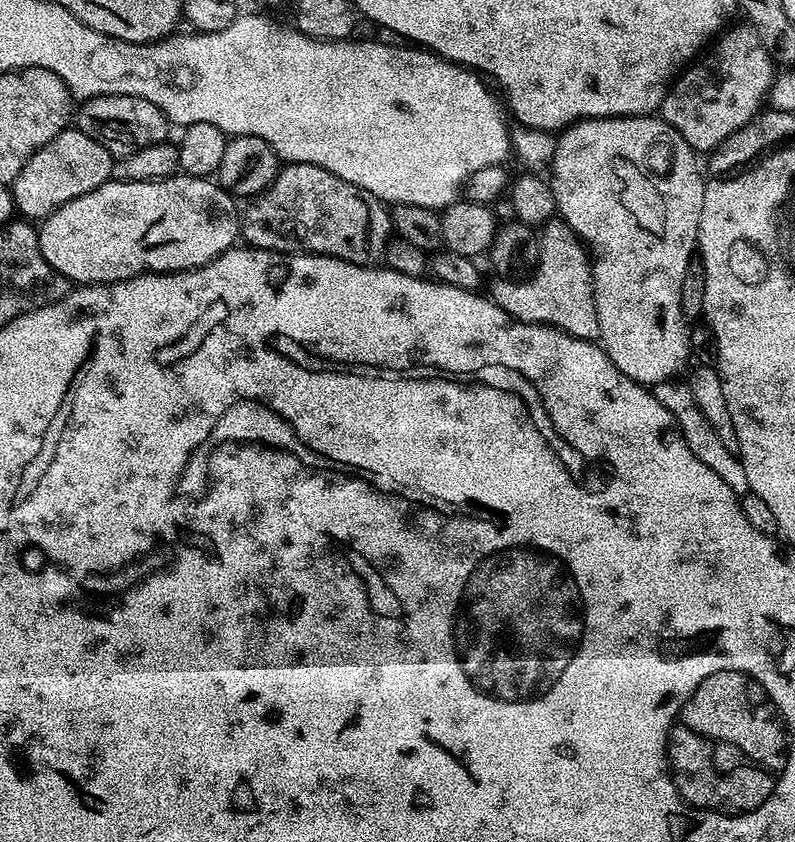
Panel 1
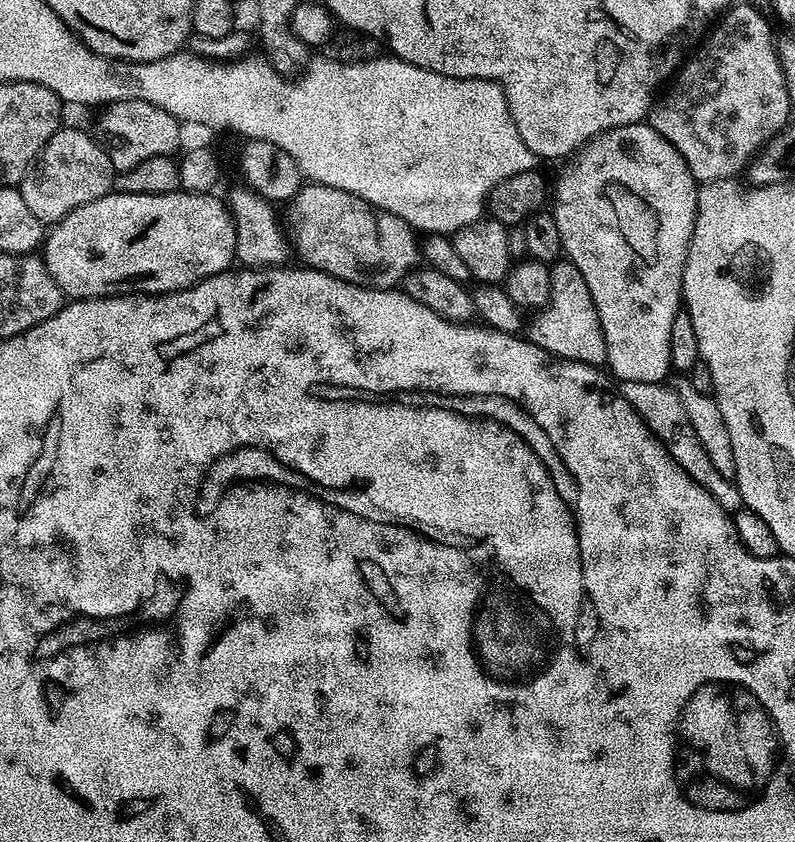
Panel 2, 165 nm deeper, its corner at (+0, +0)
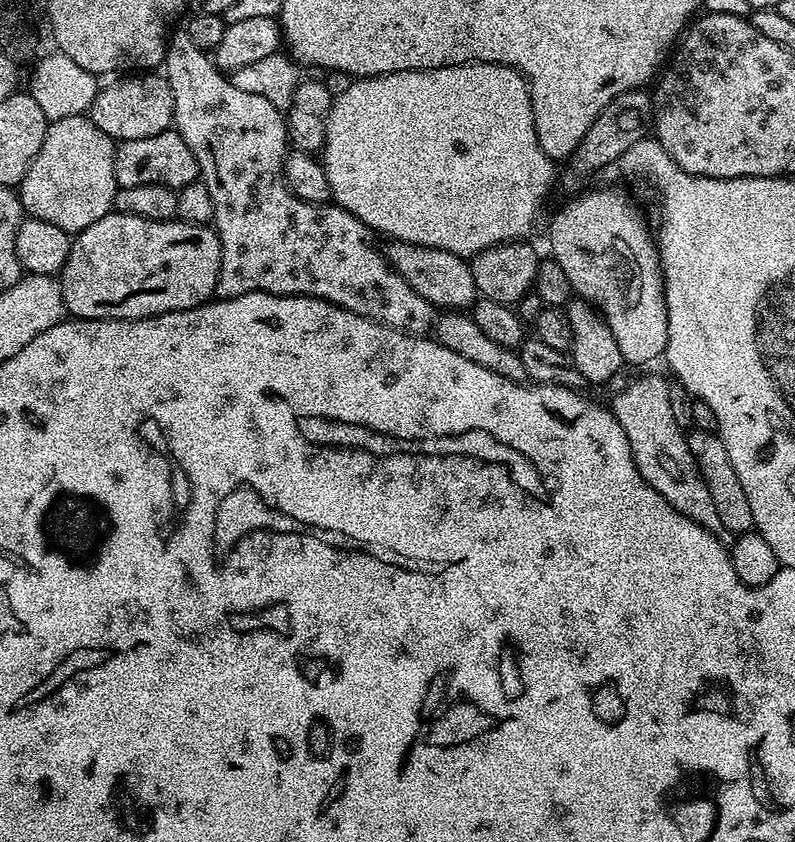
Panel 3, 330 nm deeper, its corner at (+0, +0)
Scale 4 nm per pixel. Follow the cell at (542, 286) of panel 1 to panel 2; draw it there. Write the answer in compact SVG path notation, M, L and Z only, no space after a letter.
M567 258L557 260L551 265L550 271L552 273L550 302L547 307L533 315L536 316L533 320L531 317L526 328L527 339L552 356L593 366L603 365L608 358L606 338L602 334L602 322L598 318L594 298L590 298L586 278L582 278L578 266L574 266Z

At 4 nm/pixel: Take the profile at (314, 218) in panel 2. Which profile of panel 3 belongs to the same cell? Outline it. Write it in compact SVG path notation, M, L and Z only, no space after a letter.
M392 240L389 245L386 248L389 264L410 282L412 288L418 290L418 294L422 294L422 298L426 298L426 302L440 310L464 310L476 303L478 293L474 274L471 263L465 257L450 250L407 244L404 240Z

